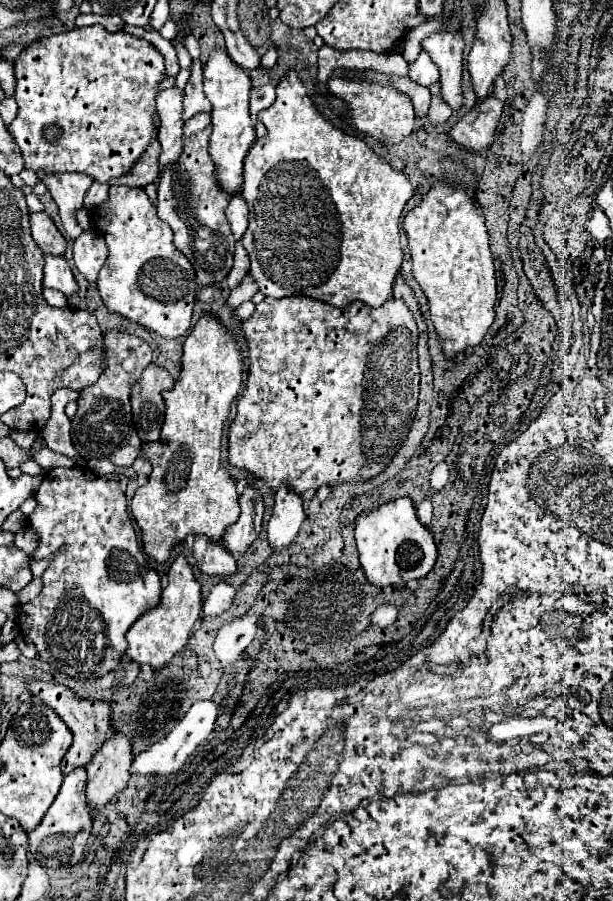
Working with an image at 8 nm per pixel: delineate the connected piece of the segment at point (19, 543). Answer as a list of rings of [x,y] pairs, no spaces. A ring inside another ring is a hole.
[[[25,526],[25,528],[15,534],[14,545],[23,549],[28,555],[32,555],[39,545],[37,540],[39,540],[38,536],[29,526]]]

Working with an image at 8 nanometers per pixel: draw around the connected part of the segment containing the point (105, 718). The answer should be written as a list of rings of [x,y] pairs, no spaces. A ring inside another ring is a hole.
[[[27,677],[27,689],[31,691],[33,697],[39,697],[43,703],[51,705],[51,709],[55,709],[55,713],[59,713],[59,717],[65,721],[65,725],[69,725],[69,729],[73,733],[73,743],[61,761],[63,773],[69,773],[75,767],[87,765],[87,761],[91,761],[91,757],[95,755],[99,745],[103,745],[103,741],[113,731],[111,729],[111,703],[81,699],[69,687],[59,685],[59,683],[51,683],[51,681],[41,681],[37,677]]]

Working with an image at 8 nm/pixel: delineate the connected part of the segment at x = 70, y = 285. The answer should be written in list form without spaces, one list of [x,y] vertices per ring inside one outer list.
[[[45,255],[45,277],[43,287],[57,289],[65,295],[71,295],[77,291],[75,277],[71,273],[71,267],[63,255]]]

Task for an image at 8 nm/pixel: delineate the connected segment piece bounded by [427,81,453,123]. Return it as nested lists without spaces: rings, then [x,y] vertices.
[[[437,81],[437,83],[429,85],[429,91],[431,91],[431,107],[429,107],[429,113],[427,113],[429,121],[431,123],[447,121],[447,117],[453,113],[453,109],[441,97],[441,83]]]

